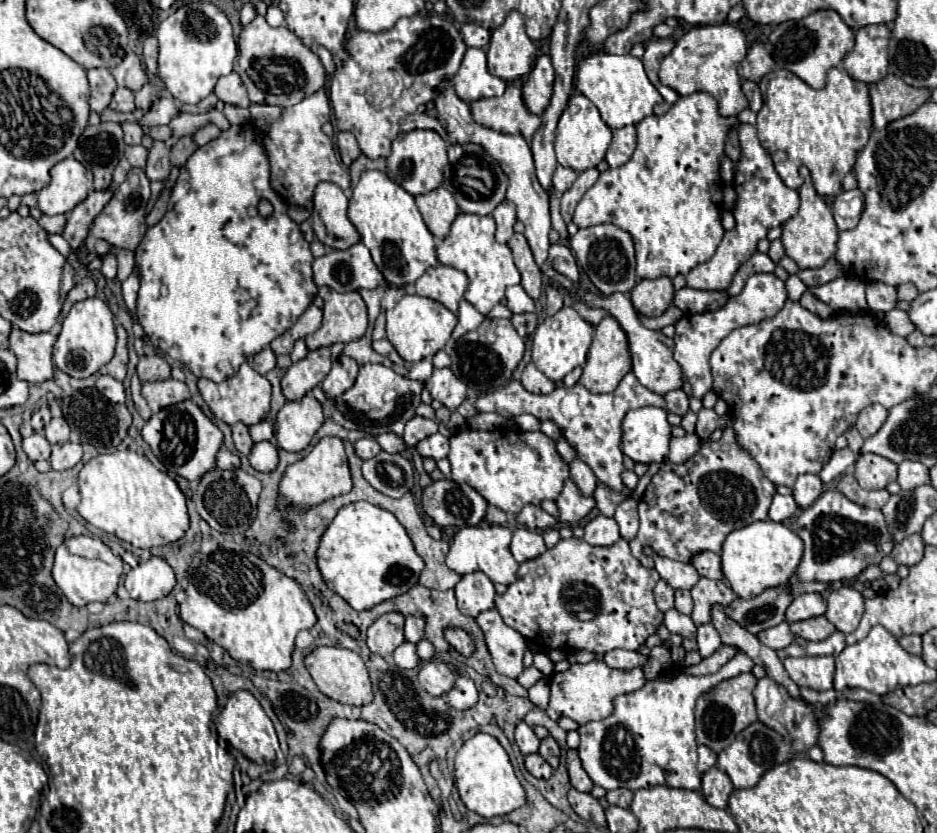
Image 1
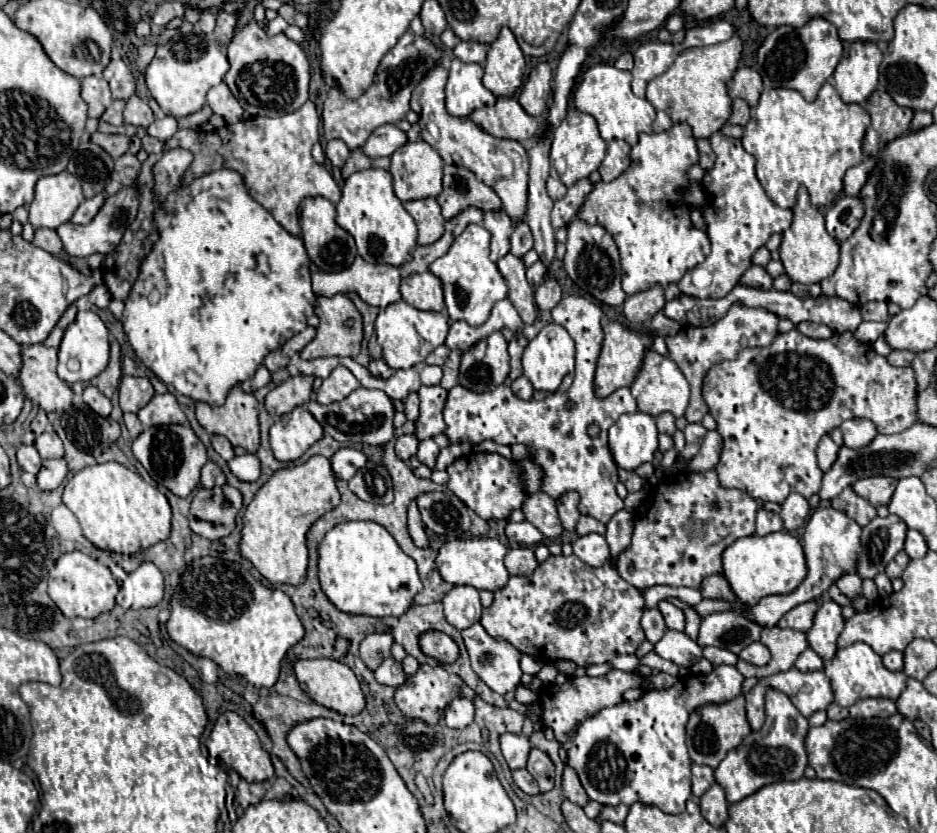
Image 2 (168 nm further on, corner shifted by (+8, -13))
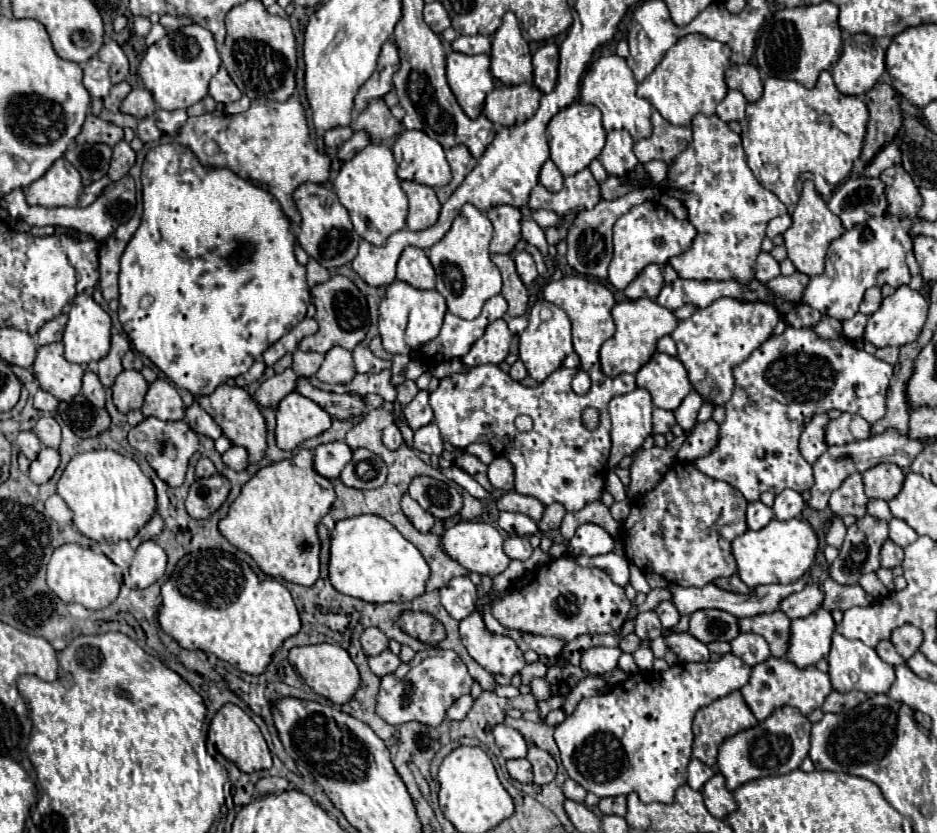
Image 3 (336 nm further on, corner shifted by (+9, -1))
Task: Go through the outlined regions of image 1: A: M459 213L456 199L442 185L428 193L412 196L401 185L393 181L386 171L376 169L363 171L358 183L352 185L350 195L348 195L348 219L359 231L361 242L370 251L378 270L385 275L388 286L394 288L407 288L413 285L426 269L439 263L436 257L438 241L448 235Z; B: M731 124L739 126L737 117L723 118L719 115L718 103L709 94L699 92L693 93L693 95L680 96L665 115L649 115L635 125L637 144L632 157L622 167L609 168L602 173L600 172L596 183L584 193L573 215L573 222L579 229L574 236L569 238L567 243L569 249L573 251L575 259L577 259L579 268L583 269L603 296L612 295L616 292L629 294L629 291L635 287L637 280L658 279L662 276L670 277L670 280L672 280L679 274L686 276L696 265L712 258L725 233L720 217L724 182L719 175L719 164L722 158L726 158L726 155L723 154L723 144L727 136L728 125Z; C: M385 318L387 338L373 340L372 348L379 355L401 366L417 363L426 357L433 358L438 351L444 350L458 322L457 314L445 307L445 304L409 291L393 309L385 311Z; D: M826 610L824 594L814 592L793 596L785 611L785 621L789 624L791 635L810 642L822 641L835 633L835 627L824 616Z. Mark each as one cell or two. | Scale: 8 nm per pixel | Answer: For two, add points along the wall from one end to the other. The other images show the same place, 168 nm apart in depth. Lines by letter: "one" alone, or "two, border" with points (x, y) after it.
A: two, border (415, 196), (414, 202), (423, 222), (437, 241)
B: two, border (579, 228), (599, 222), (611, 222), (625, 230), (633, 243), (637, 279)
C: two, border (387, 338), (395, 351), (406, 364)
D: two, border (823, 616), (821, 614), (811, 616), (789, 624)

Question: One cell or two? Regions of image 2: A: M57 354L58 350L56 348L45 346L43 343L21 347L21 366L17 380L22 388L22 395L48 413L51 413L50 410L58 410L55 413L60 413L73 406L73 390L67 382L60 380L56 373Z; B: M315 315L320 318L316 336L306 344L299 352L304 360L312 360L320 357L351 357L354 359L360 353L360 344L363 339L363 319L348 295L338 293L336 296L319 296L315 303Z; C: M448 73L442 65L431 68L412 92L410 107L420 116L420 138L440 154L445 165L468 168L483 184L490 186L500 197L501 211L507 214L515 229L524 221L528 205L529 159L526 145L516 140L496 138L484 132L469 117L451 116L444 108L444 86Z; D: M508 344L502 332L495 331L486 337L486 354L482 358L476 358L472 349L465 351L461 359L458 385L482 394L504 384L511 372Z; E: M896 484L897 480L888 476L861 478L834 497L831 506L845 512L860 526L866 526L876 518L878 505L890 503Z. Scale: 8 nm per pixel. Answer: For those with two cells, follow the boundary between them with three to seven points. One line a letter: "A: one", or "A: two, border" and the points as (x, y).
A: one
B: one
C: one
D: one
E: two, border (850, 487), (863, 497), (875, 507)

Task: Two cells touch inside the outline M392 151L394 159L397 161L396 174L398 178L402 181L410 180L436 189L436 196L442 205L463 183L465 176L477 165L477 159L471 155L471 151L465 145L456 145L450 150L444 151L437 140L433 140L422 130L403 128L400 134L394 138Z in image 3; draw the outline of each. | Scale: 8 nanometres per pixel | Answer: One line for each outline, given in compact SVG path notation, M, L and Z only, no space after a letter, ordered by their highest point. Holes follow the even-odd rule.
M403 128L394 138L392 151L397 161L396 174L402 181L410 180L437 189L452 179L446 151L422 130Z
M463 144L447 150L446 159L451 167L452 179L446 186L436 189L436 196L442 205L455 192L455 189L463 183L465 176L477 165L477 159L471 155L469 148L466 148Z

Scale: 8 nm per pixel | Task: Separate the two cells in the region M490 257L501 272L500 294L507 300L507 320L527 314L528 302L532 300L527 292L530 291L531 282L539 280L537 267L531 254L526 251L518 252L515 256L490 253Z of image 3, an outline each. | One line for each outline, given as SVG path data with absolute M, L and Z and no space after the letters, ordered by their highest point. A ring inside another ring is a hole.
M526 251L518 252L513 257L513 261L515 261L515 266L517 270L517 274L519 274L519 278L526 287L531 288L531 282L533 280L539 280L536 264L531 257L531 254Z
M490 253L490 257L493 264L501 272L502 289L500 294L507 300L507 320L527 314L529 310L528 302L532 300L527 294L530 288L526 287L521 278L519 278L513 257L510 254L493 253Z

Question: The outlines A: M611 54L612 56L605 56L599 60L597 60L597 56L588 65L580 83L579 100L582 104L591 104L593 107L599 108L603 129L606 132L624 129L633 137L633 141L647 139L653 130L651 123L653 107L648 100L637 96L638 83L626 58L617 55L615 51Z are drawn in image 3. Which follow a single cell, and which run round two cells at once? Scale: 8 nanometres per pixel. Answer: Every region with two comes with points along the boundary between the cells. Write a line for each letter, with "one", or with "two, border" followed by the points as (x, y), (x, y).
A: one

